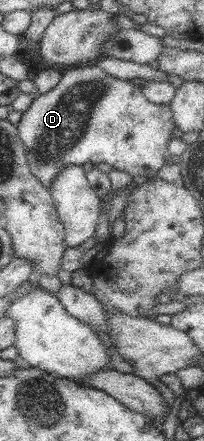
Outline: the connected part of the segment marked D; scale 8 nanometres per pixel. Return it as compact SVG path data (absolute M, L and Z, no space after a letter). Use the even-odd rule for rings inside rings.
M86 66L86 67L73 67L70 70L66 70L63 73L63 77L58 83L57 87L54 87L46 94L42 94L40 97L34 99L31 106L23 113L21 120L18 124L18 137L20 141L24 143L24 151L26 151L26 159L32 175L48 188L50 183L54 181L54 177L68 165L76 165L82 167L90 167L93 164L106 163L106 165L112 165L112 169L118 171L125 171L132 177L137 175L143 175L147 178L156 175L158 170L166 163L169 162L170 151L168 151L168 143L173 136L173 129L176 127L174 121L172 121L173 113L169 104L156 104L148 101L144 98L140 86L134 86L131 81L123 81L115 79L114 77L105 73L105 71L98 66Z

